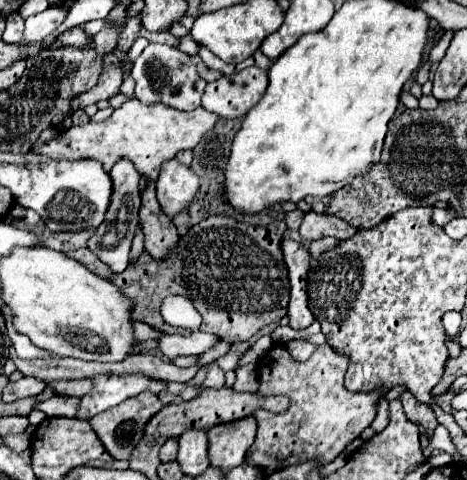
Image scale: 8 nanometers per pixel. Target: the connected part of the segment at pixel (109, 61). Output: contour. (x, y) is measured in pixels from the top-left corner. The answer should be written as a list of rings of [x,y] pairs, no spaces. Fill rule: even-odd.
[[[107,53],[103,57],[103,71],[99,77],[99,83],[93,89],[89,89],[87,93],[83,93],[83,97],[77,97],[77,101],[73,101],[73,111],[83,109],[101,99],[109,99],[111,95],[119,93],[121,83],[123,83],[123,71],[121,71],[119,59],[113,53]]]

